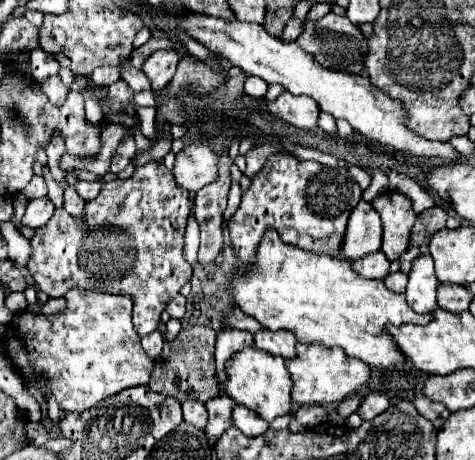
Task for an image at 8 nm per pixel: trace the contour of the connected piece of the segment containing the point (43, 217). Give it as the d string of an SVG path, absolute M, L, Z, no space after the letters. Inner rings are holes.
M49 197L31 199L21 223L27 225L27 227L31 227L31 229L39 229L39 227L43 227L53 217L53 211L55 211L55 207L49 201Z

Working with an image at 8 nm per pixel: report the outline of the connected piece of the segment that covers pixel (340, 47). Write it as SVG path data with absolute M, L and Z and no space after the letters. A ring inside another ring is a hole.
M327 13L321 21L313 23L313 21L305 21L305 29L301 33L301 37L297 39L297 43L307 49L307 53L313 53L315 59L329 67L329 69L337 69L337 71L347 71L347 73L363 73L365 69L365 53L367 53L367 41L365 35L361 33L361 29L357 25L353 25L345 15L335 15L335 13Z

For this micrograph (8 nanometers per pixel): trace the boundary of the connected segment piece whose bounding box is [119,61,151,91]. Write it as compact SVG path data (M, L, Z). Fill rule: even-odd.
M127 61L125 65L119 65L121 71L123 71L123 81L127 81L127 85L133 89L133 91L151 91L151 83L147 79L147 75L139 69L135 69L131 65L131 61Z

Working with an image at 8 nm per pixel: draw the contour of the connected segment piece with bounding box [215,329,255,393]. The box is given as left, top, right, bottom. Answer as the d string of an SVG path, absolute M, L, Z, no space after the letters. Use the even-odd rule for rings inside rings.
M225 329L217 337L217 349L215 349L215 361L217 361L217 379L221 381L221 393L223 393L223 383L225 383L225 361L233 357L235 353L243 351L245 347L251 347L253 333L249 331L239 331L239 329Z

